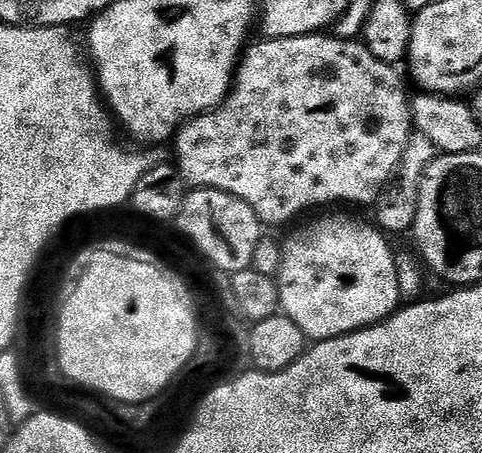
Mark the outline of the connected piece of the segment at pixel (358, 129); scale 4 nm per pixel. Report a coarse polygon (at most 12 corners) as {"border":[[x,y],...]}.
{"border":[[245,46],[176,132],[189,188],[276,227],[371,208],[414,134],[397,68]]}

